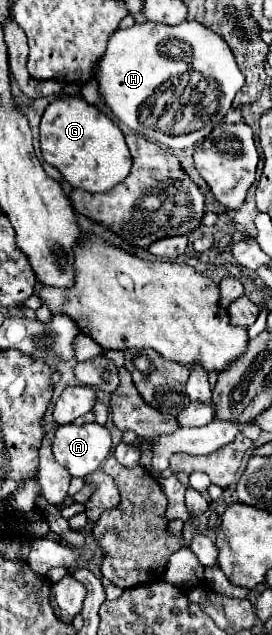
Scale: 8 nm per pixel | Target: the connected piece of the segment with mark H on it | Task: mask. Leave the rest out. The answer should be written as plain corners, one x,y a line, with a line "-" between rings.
188,20
180,22
178,26
140,22
124,30
118,28
106,42
106,52
96,64
94,78
106,106
110,106
112,114
122,124
170,150
182,150
200,144
222,122
232,106
236,92
244,86
244,74
238,70
238,64
234,62
234,54
228,44
200,22

